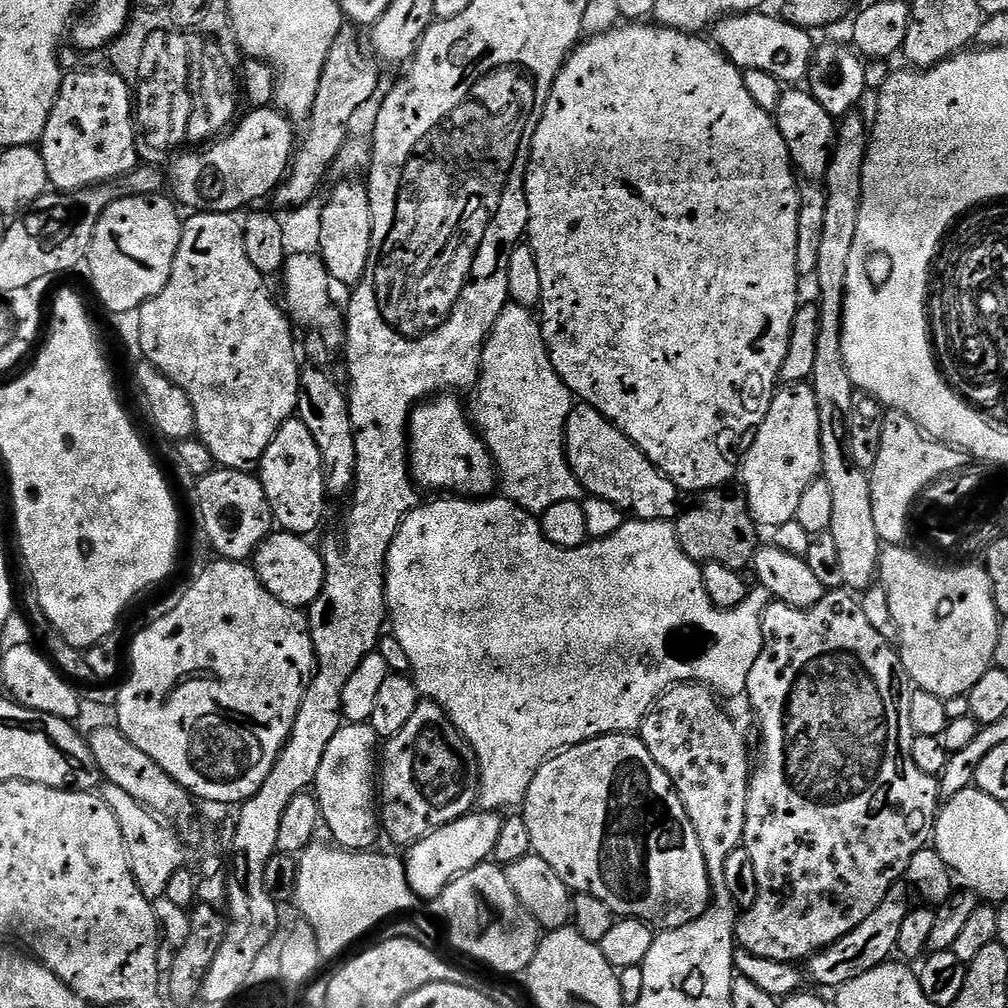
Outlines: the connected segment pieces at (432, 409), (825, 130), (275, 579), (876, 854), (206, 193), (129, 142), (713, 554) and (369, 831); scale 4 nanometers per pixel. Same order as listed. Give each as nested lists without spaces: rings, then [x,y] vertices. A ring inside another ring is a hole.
[[[440,394],[416,405],[408,425],[408,458],[413,481],[421,489],[433,488],[436,494],[459,494],[464,498],[488,498],[497,491],[496,465],[473,421],[455,400],[455,395]]]
[[[784,90],[780,93],[778,110],[774,119],[782,138],[788,147],[793,169],[805,181],[820,182],[827,177],[828,167],[832,162],[832,149],[836,142],[837,121],[807,90]]]
[[[283,530],[273,531],[272,535],[260,546],[254,557],[256,577],[262,582],[278,602],[297,610],[311,609],[324,593],[324,557],[321,549],[316,548],[303,536]]]
[[[832,590],[824,595],[815,608],[801,610],[789,608],[786,604],[772,602],[762,612],[761,653],[750,670],[746,700],[752,703],[760,719],[760,768],[751,777],[746,802],[746,830],[744,847],[754,862],[754,870],[766,878],[760,886],[760,893],[749,908],[743,909],[736,920],[735,943],[745,952],[758,958],[770,958],[774,962],[807,961],[815,952],[826,946],[837,944],[862,918],[870,918],[874,910],[886,898],[895,884],[907,877],[910,858],[918,854],[933,839],[936,827],[936,813],[942,807],[940,781],[930,774],[922,774],[910,758],[913,730],[910,726],[910,692],[904,689],[906,680],[904,668],[900,665],[899,651],[862,614],[860,604],[852,601],[844,590]]]
[[[272,106],[252,108],[249,113],[244,121],[241,119],[235,125],[236,132],[229,131],[208,146],[213,148],[205,147],[177,155],[180,157],[173,162],[172,172],[170,168],[170,192],[172,188],[171,195],[181,205],[184,203],[192,208],[188,210],[236,214],[239,208],[263,196],[271,197],[287,177],[294,159],[294,145],[298,140],[298,136],[292,133],[293,121]]]
[[[111,67],[92,68],[89,72],[72,72],[63,77],[60,81],[60,93],[54,102],[54,106],[50,110],[50,118],[46,122],[46,130],[41,134],[38,141],[38,147],[42,158],[46,162],[46,174],[48,175],[48,183],[53,189],[57,188],[60,194],[77,192],[83,188],[95,188],[101,184],[115,182],[124,176],[127,172],[133,172],[138,167],[138,159],[136,160],[136,140],[138,144],[138,128],[134,123],[134,97],[132,89],[128,83],[119,76]]]
[[[713,490],[703,493],[699,497],[700,504],[694,505],[689,512],[687,509],[675,521],[676,537],[686,555],[701,566],[717,564],[744,570],[747,564],[749,567],[755,561],[762,541],[756,533],[758,525],[748,510],[748,497],[740,490],[728,491]]]
[[[345,723],[330,738],[330,746],[326,746],[326,754],[322,766],[318,768],[314,795],[320,804],[320,814],[323,827],[333,836],[335,843],[341,849],[362,852],[377,847],[376,839],[382,836],[382,821],[378,815],[378,737],[371,723],[349,724]]]

